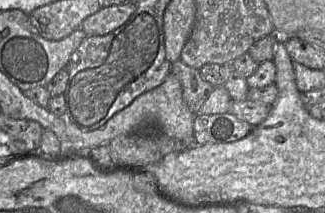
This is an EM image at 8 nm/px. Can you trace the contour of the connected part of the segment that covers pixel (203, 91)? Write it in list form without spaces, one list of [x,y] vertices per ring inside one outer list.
[[[179,59],[171,63],[170,72],[179,80],[183,99],[194,114],[200,114],[200,108],[212,93],[213,87],[205,81],[199,70],[188,66]]]

